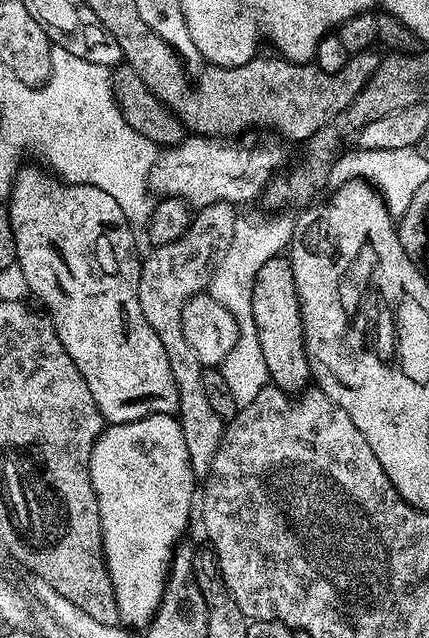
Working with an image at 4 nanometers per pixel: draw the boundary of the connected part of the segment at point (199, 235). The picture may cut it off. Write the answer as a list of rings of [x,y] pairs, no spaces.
[[[217,202],[213,206],[205,206],[198,209],[191,217],[189,230],[177,242],[160,244],[152,247],[147,260],[142,261],[139,269],[139,301],[141,302],[141,314],[145,314],[145,322],[157,330],[157,338],[161,338],[161,346],[165,346],[165,354],[169,354],[169,370],[173,370],[173,382],[177,382],[177,398],[179,410],[177,419],[181,426],[181,434],[185,434],[185,450],[189,450],[189,462],[196,478],[205,478],[211,472],[213,458],[221,446],[225,422],[213,410],[209,398],[205,395],[205,386],[201,382],[205,365],[197,358],[193,346],[185,342],[185,330],[181,326],[181,312],[185,302],[193,298],[197,293],[204,291],[210,285],[211,276],[215,267],[219,265],[219,259],[229,250],[229,242],[233,242],[233,226],[237,219],[236,205]]]

